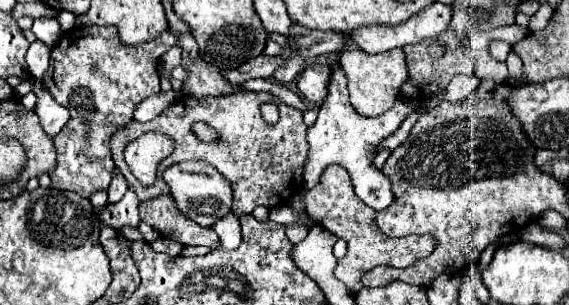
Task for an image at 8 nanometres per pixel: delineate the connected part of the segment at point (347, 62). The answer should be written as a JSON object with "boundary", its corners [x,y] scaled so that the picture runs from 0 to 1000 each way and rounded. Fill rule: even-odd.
{"boundary":[[[631,161],[603,167],[596,187],[596,213],[610,252],[610,272],[613,272],[610,285],[613,285],[617,344],[624,351],[627,370],[634,370],[641,384],[663,384],[663,377],[684,364],[687,344],[701,318],[705,279],[719,259],[712,174],[705,161],[691,161],[691,167],[663,174],[663,180],[649,180]]]}

